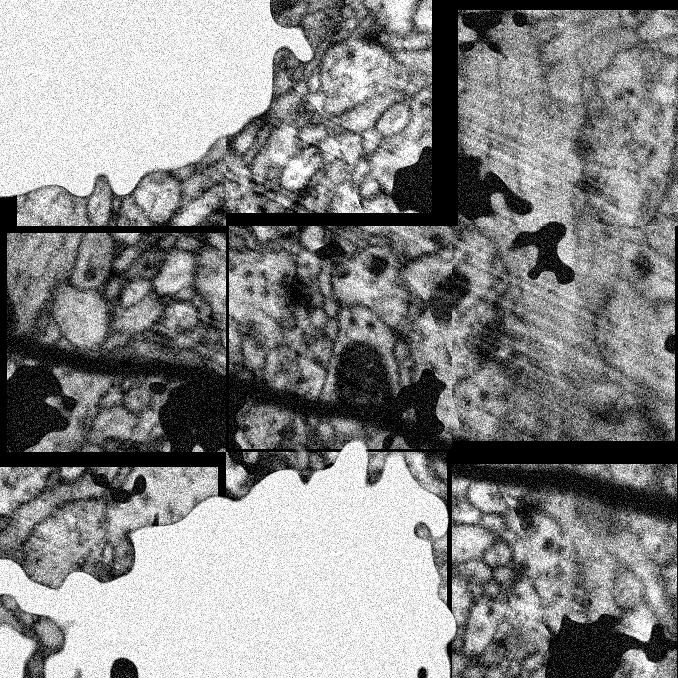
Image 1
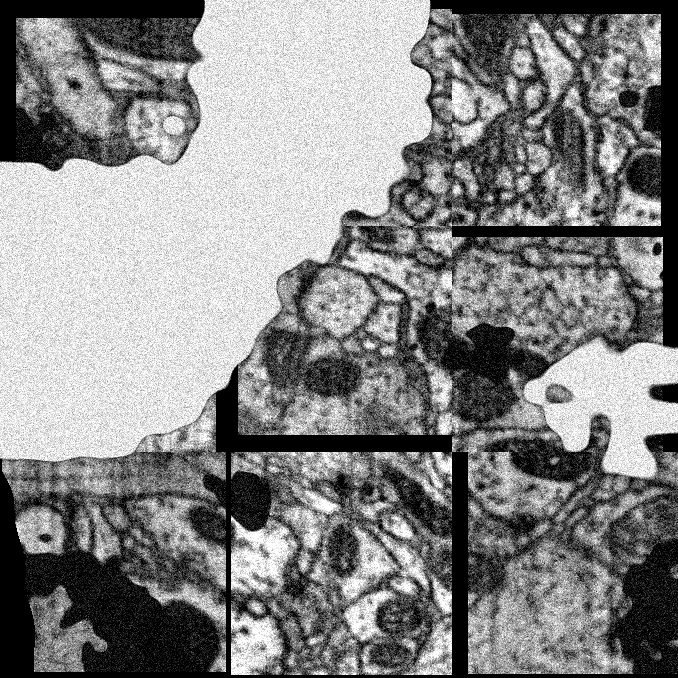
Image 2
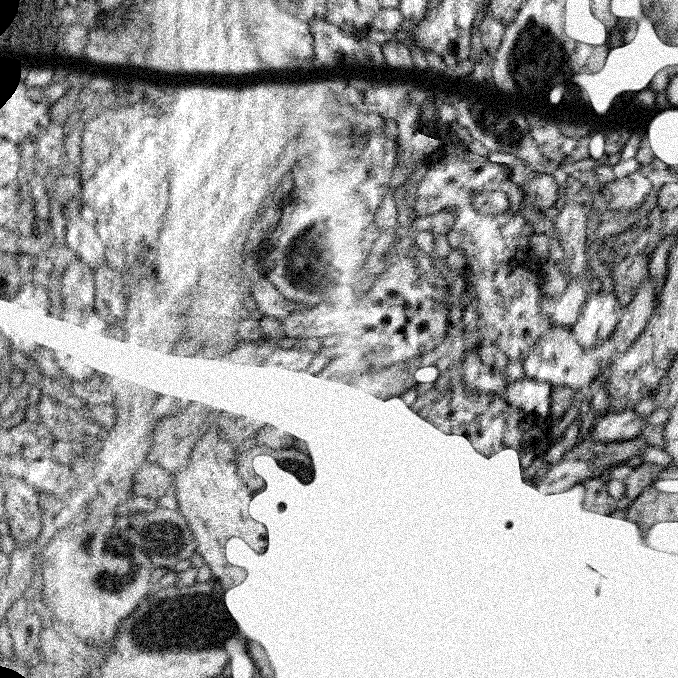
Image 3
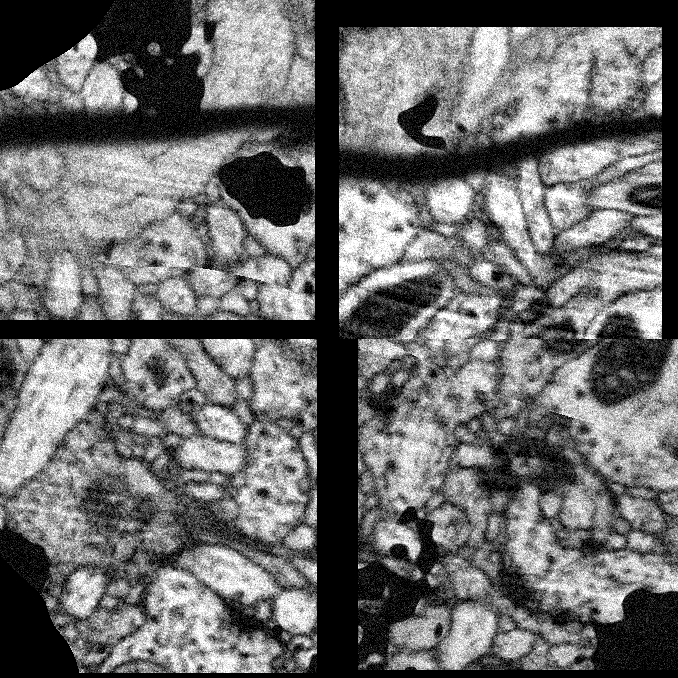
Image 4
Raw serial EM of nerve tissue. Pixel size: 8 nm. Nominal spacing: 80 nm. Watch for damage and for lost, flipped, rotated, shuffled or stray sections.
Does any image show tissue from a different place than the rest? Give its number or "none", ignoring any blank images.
2

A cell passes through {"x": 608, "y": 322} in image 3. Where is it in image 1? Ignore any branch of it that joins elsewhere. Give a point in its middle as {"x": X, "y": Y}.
{"x": 181, "y": 317}

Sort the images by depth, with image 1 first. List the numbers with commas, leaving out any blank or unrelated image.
1, 4, 3

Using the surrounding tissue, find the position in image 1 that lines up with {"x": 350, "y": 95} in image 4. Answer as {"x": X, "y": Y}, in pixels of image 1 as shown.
{"x": 615, "y": 428}

